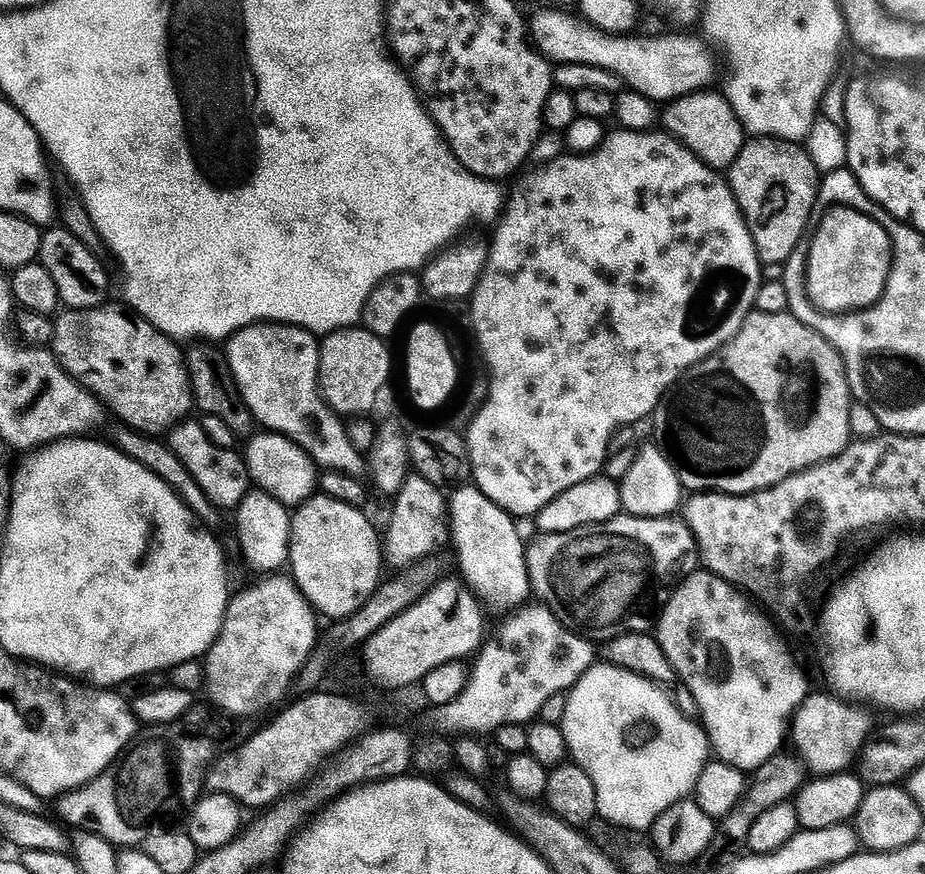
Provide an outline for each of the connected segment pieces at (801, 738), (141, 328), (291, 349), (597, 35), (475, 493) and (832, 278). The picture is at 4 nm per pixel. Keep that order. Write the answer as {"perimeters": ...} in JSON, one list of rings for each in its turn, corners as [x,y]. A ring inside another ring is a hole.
{"perimeters":[[[[832,694],[827,695],[807,696],[790,721],[790,744],[796,747],[795,755],[813,777],[849,771],[873,731],[872,720],[864,713],[867,711],[863,707]]],[[[106,302],[100,308],[81,312],[61,311],[54,320],[56,329],[52,335],[50,351],[64,367],[66,374],[73,376],[82,387],[88,389],[107,411],[109,408],[120,419],[117,421],[121,425],[153,438],[167,434],[177,424],[187,421],[188,411],[193,411],[194,408],[192,382],[188,378],[185,353],[177,341],[164,336],[149,320],[143,320],[137,312],[123,303],[112,303]]],[[[261,322],[235,332],[227,341],[226,355],[238,390],[261,429],[292,440],[321,469],[347,472],[350,476],[359,477],[366,468],[365,457],[350,444],[344,428],[345,421],[329,408],[320,392],[320,345],[321,341],[305,328]]],[[[540,12],[533,20],[531,17],[531,43],[553,65],[581,64],[612,72],[621,85],[653,102],[677,100],[691,92],[703,92],[713,87],[716,60],[712,57],[713,49],[699,35],[613,34],[600,32],[593,24],[573,16],[564,12]]],[[[461,486],[451,493],[448,500],[448,522],[450,544],[456,547],[456,560],[460,563],[459,575],[477,600],[503,614],[527,605],[533,590],[528,573],[526,540],[520,537],[514,517],[486,498],[480,488]]],[[[836,205],[821,215],[814,238],[810,240],[807,260],[808,298],[821,312],[832,315],[871,308],[880,300],[892,269],[892,240],[880,223],[850,207]]]]}

